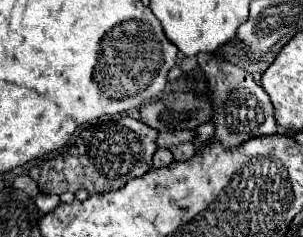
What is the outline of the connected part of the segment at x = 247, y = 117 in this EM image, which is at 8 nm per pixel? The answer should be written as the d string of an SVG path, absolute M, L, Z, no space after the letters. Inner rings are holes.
M200 53L196 55L200 69L206 73L210 81L212 91L212 103L214 103L214 141L224 145L226 149L234 149L248 139L262 137L262 135L276 135L278 125L274 119L274 109L270 103L270 97L264 93L264 89L254 81L254 77L236 63L228 63L220 59L216 53Z

